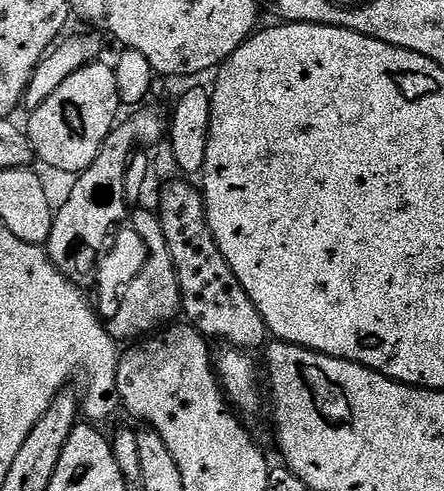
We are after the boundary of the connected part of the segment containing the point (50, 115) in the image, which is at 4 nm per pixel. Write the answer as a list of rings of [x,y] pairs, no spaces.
[[[94,63],[75,71],[38,109],[28,114],[29,142],[38,162],[50,165],[57,173],[82,173],[103,147],[107,135],[118,124],[117,112],[123,109],[119,99],[119,87],[115,87],[113,65]]]

